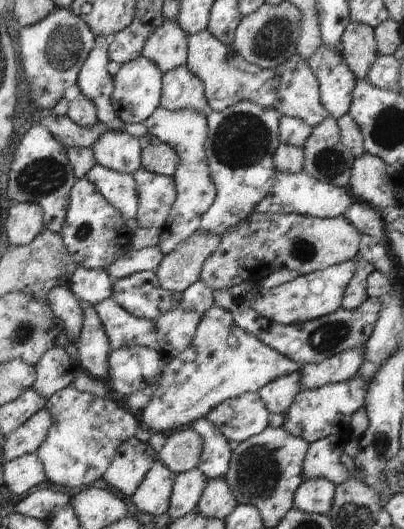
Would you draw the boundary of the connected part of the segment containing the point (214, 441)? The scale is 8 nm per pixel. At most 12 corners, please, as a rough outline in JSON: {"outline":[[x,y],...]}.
{"outline":[[205,418],[192,429],[203,441],[196,467],[209,481],[225,478],[228,440]]}

